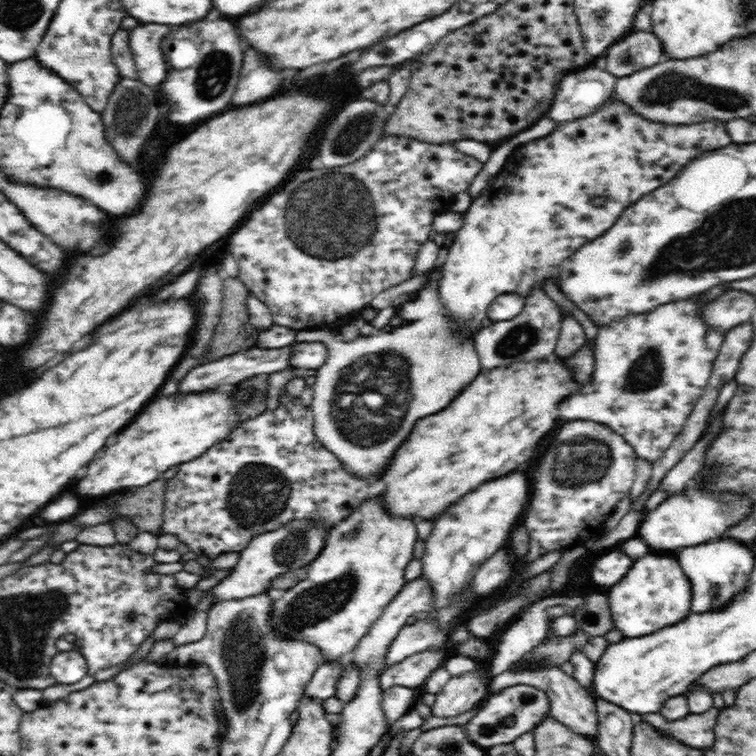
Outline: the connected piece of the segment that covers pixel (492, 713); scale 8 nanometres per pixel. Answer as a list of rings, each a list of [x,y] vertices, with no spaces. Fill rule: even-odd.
[[[517,684],[488,698],[478,714],[461,727],[476,746],[486,750],[492,746],[514,742],[524,732],[532,730],[548,710],[551,710],[550,702],[543,690],[532,685]]]

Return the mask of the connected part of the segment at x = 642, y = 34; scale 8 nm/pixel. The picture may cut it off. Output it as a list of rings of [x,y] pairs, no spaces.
[[[632,30],[630,36],[608,47],[600,64],[612,77],[630,76],[639,70],[650,68],[665,58],[660,58],[662,49],[654,34],[648,31]]]

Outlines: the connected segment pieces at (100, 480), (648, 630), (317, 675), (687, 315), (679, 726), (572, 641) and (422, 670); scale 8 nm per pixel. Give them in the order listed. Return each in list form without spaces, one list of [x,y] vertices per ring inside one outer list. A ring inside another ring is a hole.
[[[226,388],[158,398],[120,432],[116,444],[106,446],[104,454],[88,466],[86,476],[76,484],[76,494],[82,498],[100,498],[146,486],[161,478],[168,468],[197,459],[208,447],[227,437],[236,422],[262,410],[265,410],[263,398],[256,398],[250,406],[237,406]]]
[[[646,554],[642,558],[633,562],[630,571],[623,578],[606,591],[608,603],[610,603],[610,613],[614,620],[614,628],[622,632],[624,639],[646,637],[658,632],[660,629],[678,624],[680,620],[688,617],[692,606],[692,585],[686,582],[681,566],[678,566],[676,558],[672,556],[657,556],[657,554]]]
[[[328,662],[326,665],[320,665],[305,686],[304,697],[316,698],[322,702],[335,696],[337,680],[345,664],[346,662]]]
[[[696,294],[686,300],[676,300],[668,305],[656,306],[648,314],[632,314],[624,320],[612,322],[612,326],[608,328],[600,328],[595,338],[595,365],[592,380],[580,386],[570,398],[558,404],[558,412],[560,412],[558,416],[562,420],[592,418],[594,422],[604,423],[612,427],[616,433],[620,433],[641,458],[650,463],[662,458],[664,452],[682,432],[694,405],[704,394],[712,373],[714,359],[725,338],[723,333],[710,330],[709,326],[703,323],[701,308],[706,302],[698,300],[700,295]]]
[[[710,708],[705,714],[690,714],[681,720],[666,721],[659,713],[649,713],[640,715],[637,718],[656,726],[656,729],[663,730],[664,734],[672,734],[678,741],[691,747],[706,749],[712,746],[716,735],[714,726],[719,716],[720,710]]]
[[[579,630],[576,635],[570,637],[558,637],[545,640],[539,646],[527,652],[515,663],[515,670],[528,670],[534,666],[560,666],[570,660],[570,655],[577,650],[584,649],[588,644],[588,634]]]
[[[430,649],[408,656],[406,660],[402,660],[402,662],[398,662],[398,664],[394,664],[394,666],[390,666],[390,668],[386,668],[386,670],[382,672],[379,676],[380,688],[383,691],[392,688],[392,686],[404,686],[406,688],[416,688],[416,686],[418,686],[422,689],[422,686],[424,682],[426,682],[428,676],[430,676],[430,673],[434,672],[437,668],[444,666],[444,662],[442,650],[432,651]]]

